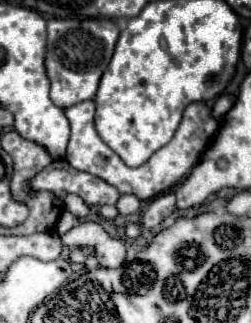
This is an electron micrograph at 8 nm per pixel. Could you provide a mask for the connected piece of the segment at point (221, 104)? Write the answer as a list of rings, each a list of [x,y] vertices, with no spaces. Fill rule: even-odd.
[[[219,96],[219,98],[213,102],[211,112],[213,112],[213,114],[225,114],[231,104],[233,104],[233,96]]]

